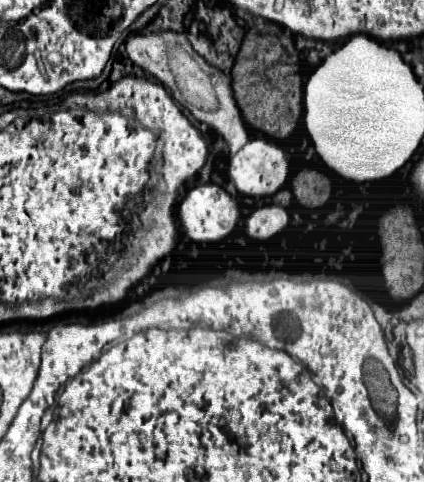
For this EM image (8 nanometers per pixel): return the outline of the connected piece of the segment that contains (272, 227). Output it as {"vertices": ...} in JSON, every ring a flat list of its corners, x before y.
{"vertices":[[265,205,261,209,255,209,247,221,245,221,245,231,251,239,259,241,269,241,277,233,281,233,289,225,289,215,283,207,279,205]]}

